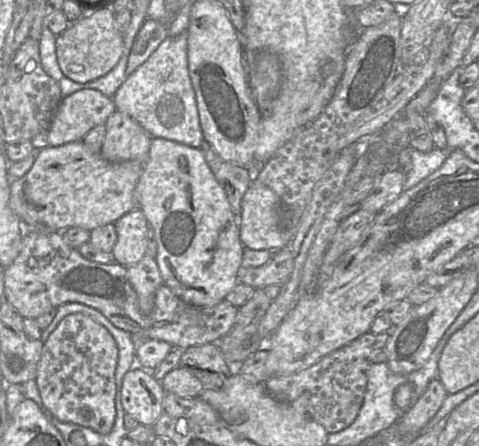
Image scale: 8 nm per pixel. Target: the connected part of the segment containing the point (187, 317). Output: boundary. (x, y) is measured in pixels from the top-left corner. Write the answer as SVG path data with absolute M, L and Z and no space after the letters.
M25 227L25 231L18 256L4 270L6 298L24 319L36 319L64 303L77 302L97 309L116 327L131 333L134 337L165 341L174 348L182 349L206 343L218 343L233 327L239 308L227 300L223 299L208 307L192 306L183 302L165 285L157 289L154 308L145 314L139 308L138 297L130 282L127 267L117 263L101 264L84 258L77 247L68 245L62 239L60 232L32 230L29 227Z

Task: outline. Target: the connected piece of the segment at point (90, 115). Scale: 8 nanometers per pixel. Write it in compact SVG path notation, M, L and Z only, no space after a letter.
M83 89L63 97L53 114L51 124L47 130L49 145L56 147L82 140L91 129L104 124L116 110L112 97L105 96L95 89Z

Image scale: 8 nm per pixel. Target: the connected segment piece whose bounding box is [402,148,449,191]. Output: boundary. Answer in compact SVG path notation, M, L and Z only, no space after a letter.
M434 148L430 152L420 152L411 150L411 165L408 171L402 171L405 174L404 191L409 190L419 184L422 180L430 176L433 172L438 170L447 159L449 148L439 149Z

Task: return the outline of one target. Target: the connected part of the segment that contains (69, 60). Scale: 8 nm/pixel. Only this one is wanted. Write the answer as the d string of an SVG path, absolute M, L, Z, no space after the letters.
M102 9L82 16L56 39L56 55L63 74L78 83L96 80L111 71L123 54L124 36L116 28L115 16L111 10Z

